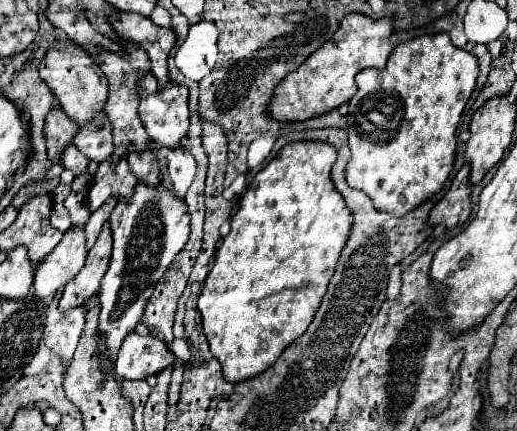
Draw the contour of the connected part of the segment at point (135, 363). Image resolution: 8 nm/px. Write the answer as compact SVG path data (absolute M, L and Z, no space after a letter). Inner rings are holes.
M131 331L119 347L115 371L121 379L147 379L149 375L173 365L173 361L175 355L171 355L163 339Z

